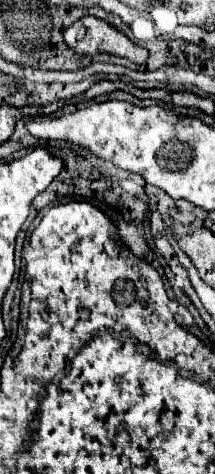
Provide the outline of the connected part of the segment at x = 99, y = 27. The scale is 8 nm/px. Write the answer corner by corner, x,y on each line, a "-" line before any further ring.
82,17
72,23
64,31
64,41
78,55
110,53
126,57
136,65
144,65
148,59
144,47
134,45
124,33
96,17

